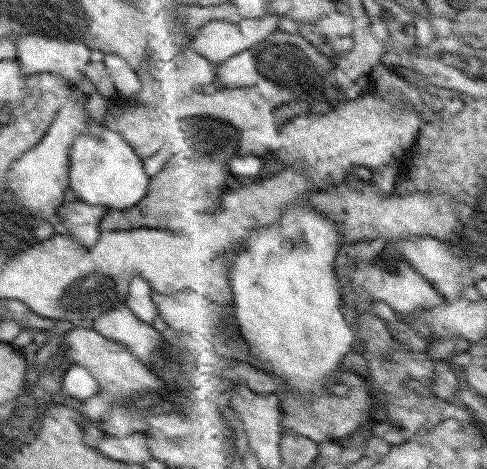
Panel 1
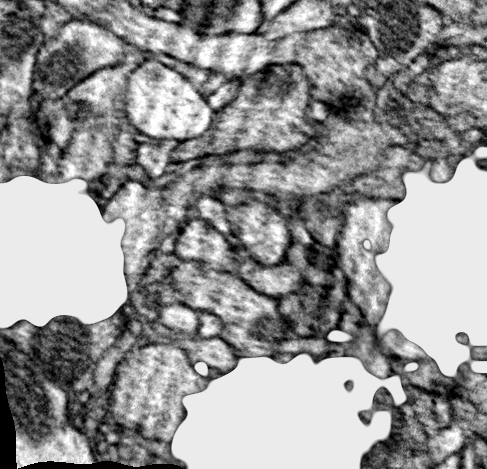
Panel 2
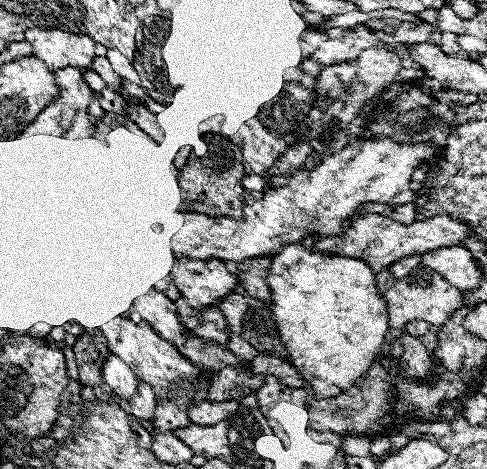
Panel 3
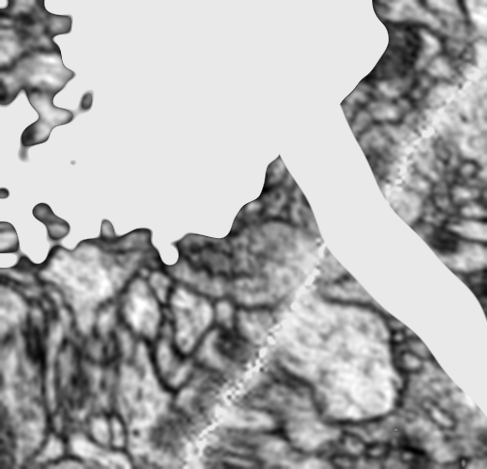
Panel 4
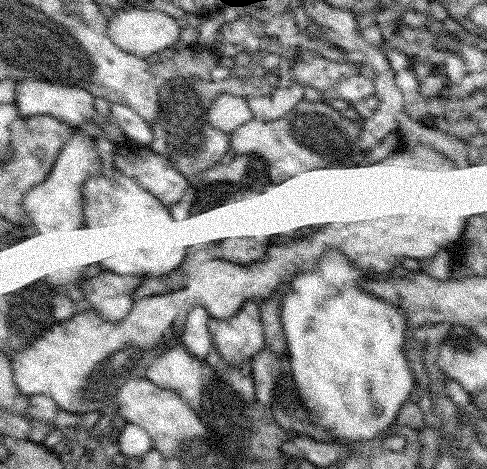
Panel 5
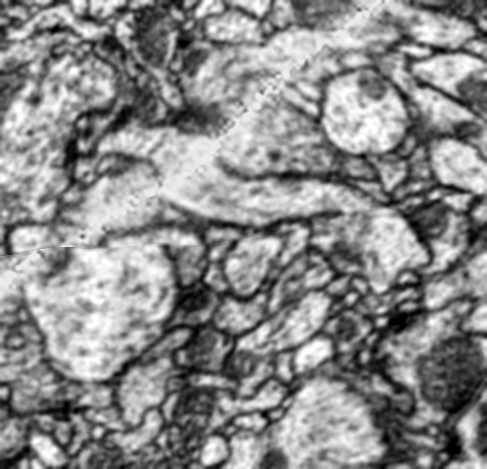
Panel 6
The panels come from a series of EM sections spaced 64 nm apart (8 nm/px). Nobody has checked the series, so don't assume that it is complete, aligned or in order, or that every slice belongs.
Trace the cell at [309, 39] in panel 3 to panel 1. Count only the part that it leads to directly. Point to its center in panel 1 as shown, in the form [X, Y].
[300, 5]

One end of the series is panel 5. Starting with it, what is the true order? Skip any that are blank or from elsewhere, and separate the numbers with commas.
5, 1, 3, 6, 2, 4

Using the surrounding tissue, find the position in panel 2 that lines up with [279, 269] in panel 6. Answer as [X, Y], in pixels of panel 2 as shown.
[229, 237]

